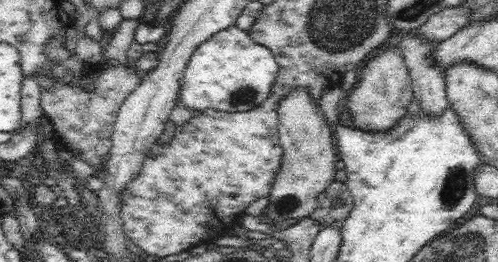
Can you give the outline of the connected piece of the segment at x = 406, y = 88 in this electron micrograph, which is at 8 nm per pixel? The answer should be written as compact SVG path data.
M400 48L387 49L358 70L358 78L347 95L347 107L351 116L350 126L358 130L390 131L408 114L413 100L413 87Z

